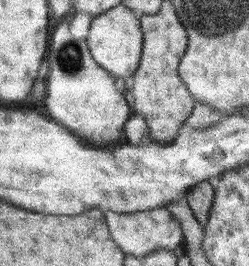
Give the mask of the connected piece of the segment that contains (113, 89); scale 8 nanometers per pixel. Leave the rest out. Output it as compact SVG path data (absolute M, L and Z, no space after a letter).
M60 20L51 35L49 82L45 82L47 110L51 118L75 134L99 148L111 148L119 144L123 129L131 114L131 100L117 90L117 82L92 55L87 38L75 38L69 32L69 22Z

